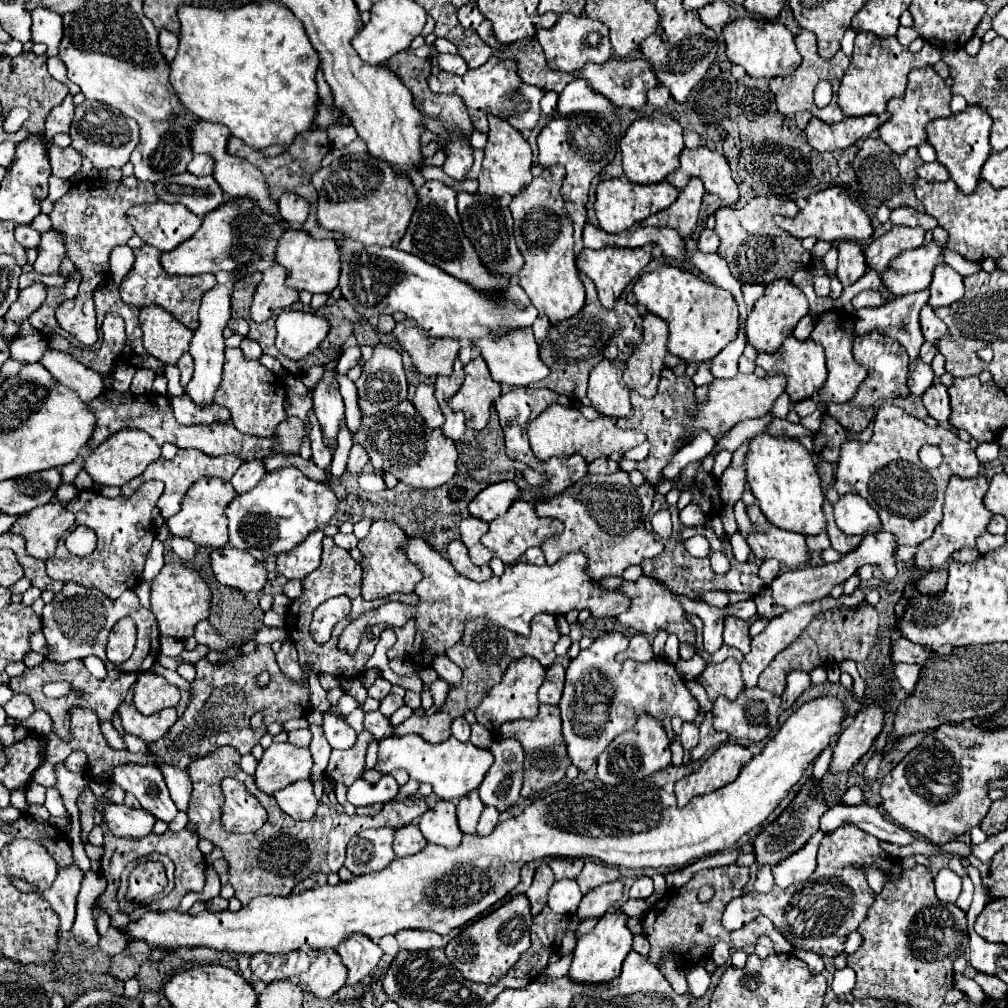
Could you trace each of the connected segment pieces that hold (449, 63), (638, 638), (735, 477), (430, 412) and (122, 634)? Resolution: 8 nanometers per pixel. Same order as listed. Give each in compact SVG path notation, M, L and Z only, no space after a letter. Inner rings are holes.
M441 54L437 61L441 70L452 74L461 76L468 71L466 62L459 54Z
M636 634L636 636L630 640L628 656L634 658L634 660L638 660L638 662L648 662L648 660L654 658L654 654L652 654L652 646L650 646L650 642L646 640L646 636Z
M747 439L744 444L734 452L732 464L724 470L722 478L720 478L720 500L724 506L734 506L736 500L742 498L744 492L744 484L746 484L746 452L748 452L748 444L750 439Z
M418 384L414 390L412 404L420 412L420 416L426 420L428 428L440 428L444 424L442 410L434 400L434 384Z
M122 618L114 624L112 632L110 632L110 642L106 646L106 656L112 664L122 664L126 662L132 652L134 652L134 644L136 644L136 626L134 620L130 618Z

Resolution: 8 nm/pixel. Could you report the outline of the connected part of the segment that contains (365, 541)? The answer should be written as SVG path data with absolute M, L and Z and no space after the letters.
M376 520L370 526L370 532L366 538L362 538L358 542L358 550L362 554L362 598L364 600L378 600L378 598L386 598L394 592L404 592L410 594L414 592L414 586L422 580L422 572L410 564L402 552L400 552L400 544L406 540L406 534L402 532L402 528L398 528L394 522L386 522L386 520Z

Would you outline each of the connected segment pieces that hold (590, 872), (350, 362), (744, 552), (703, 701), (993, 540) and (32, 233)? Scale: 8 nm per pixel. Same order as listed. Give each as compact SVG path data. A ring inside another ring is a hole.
M586 862L582 872L576 876L576 882L578 882L582 894L586 894L592 888L606 884L606 882L612 882L612 880L618 880L618 878L620 878L618 868L604 866L604 864L598 864L598 862Z
M358 346L346 348L346 350L342 352L342 356L338 358L338 366L336 366L336 370L338 370L340 374L346 374L352 366L358 364L360 358L362 358L362 356L360 356L360 348L358 348Z
M737 532L730 536L730 543L736 560L739 562L746 562L749 554L751 553L751 549L748 546L745 538Z
M686 680L684 682L686 684L686 688L690 690L690 694L692 694L692 698L706 710L706 712L710 712L712 710L712 702L710 702L710 698L706 696L706 692L704 692L704 688L696 682L696 680Z
M982 534L982 536L978 536L978 538L976 538L976 548L978 548L978 552L980 552L980 554L984 554L984 552L990 552L990 550L994 550L994 548L1000 548L1004 542L1006 542L1006 538L1004 538L1004 536Z
M16 226L16 240L24 248L34 248L40 244L40 234L32 226Z

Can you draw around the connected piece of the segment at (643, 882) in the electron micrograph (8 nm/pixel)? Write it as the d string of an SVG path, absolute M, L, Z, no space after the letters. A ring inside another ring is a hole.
M648 876L638 878L630 888L630 898L648 898L652 894L652 880Z

